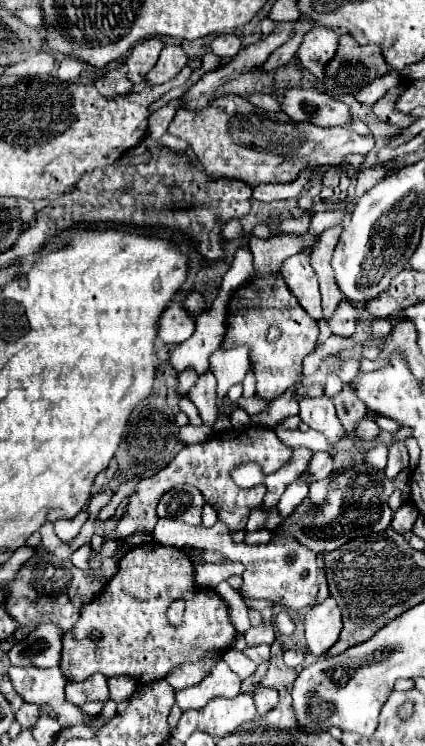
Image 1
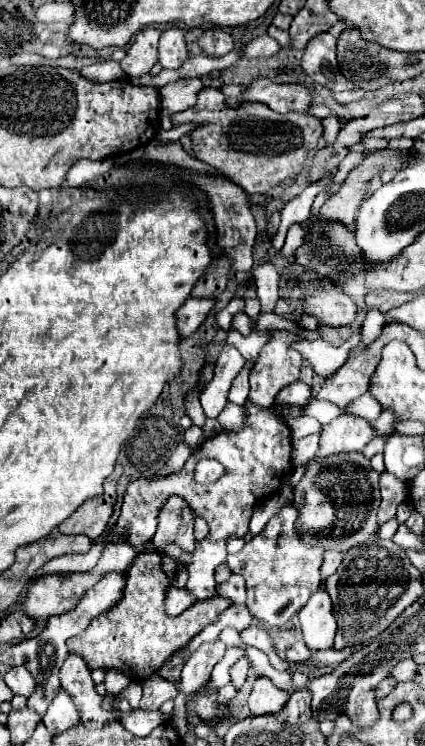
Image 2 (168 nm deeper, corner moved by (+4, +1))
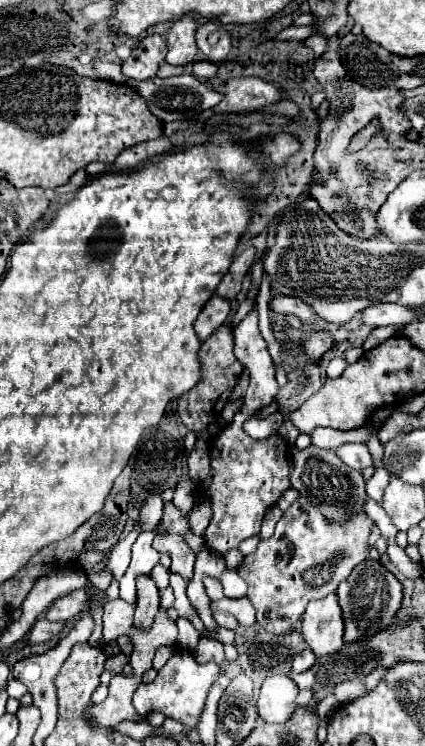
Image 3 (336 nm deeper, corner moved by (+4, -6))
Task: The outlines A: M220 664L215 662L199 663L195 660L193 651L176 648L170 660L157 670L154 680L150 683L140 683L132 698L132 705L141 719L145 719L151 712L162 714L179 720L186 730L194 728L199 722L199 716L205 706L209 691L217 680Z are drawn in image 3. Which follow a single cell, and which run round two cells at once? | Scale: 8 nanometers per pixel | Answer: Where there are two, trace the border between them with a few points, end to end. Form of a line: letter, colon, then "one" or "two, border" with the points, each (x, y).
A: one

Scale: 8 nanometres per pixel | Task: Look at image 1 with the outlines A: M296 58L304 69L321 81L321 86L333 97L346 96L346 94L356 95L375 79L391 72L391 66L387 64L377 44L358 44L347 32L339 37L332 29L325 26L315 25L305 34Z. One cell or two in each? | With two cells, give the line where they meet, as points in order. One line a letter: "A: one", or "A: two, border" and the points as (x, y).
A: two, border (339, 37), (337, 50), (324, 68), (325, 77), (320, 80)

